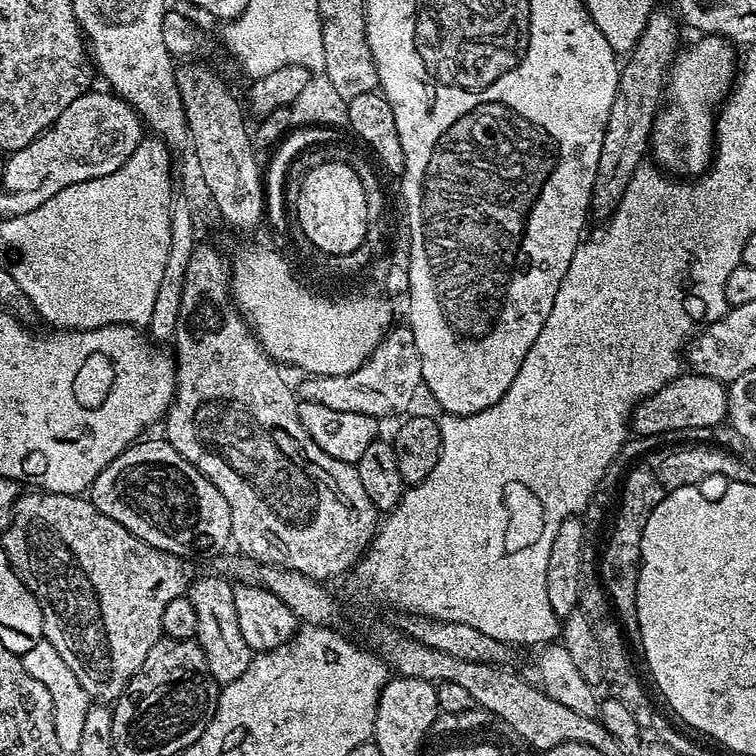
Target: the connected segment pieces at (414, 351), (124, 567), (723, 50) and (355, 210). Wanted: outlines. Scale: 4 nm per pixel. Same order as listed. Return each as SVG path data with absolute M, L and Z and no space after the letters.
M396 326L373 350L365 364L358 366L358 370L345 376L305 375L303 379L300 388L298 384L300 400L330 406L330 410L346 410L354 414L366 414L377 418L400 415L403 417L409 411L407 408L411 406L416 391L421 391L422 362L411 328Z
M28 490L21 495L12 510L12 523L2 533L2 547L6 550L6 558L10 558L10 566L20 575L20 580L32 591L34 598L40 603L42 618L44 619L44 639L62 654L66 666L74 670L78 682L82 682L82 690L96 702L115 702L123 696L128 684L136 679L140 667L146 662L146 654L154 647L154 642L162 639L162 614L166 606L174 602L174 598L185 595L190 588L190 576L184 573L185 561L179 556L171 556L168 552L160 552L157 548L151 548L142 538L130 534L126 526L114 522L114 518L106 518L102 510L92 505L91 499L77 494L67 496L57 492L46 492L43 490Z
M704 34L699 39L688 49L677 51L666 81L667 103L657 112L652 126L650 148L656 151L655 163L680 178L707 172L714 155L718 109L738 75L738 52L736 56L733 41L720 34Z
M328 161L304 173L297 202L298 221L320 254L348 255L367 238L366 198L358 174L342 162Z

